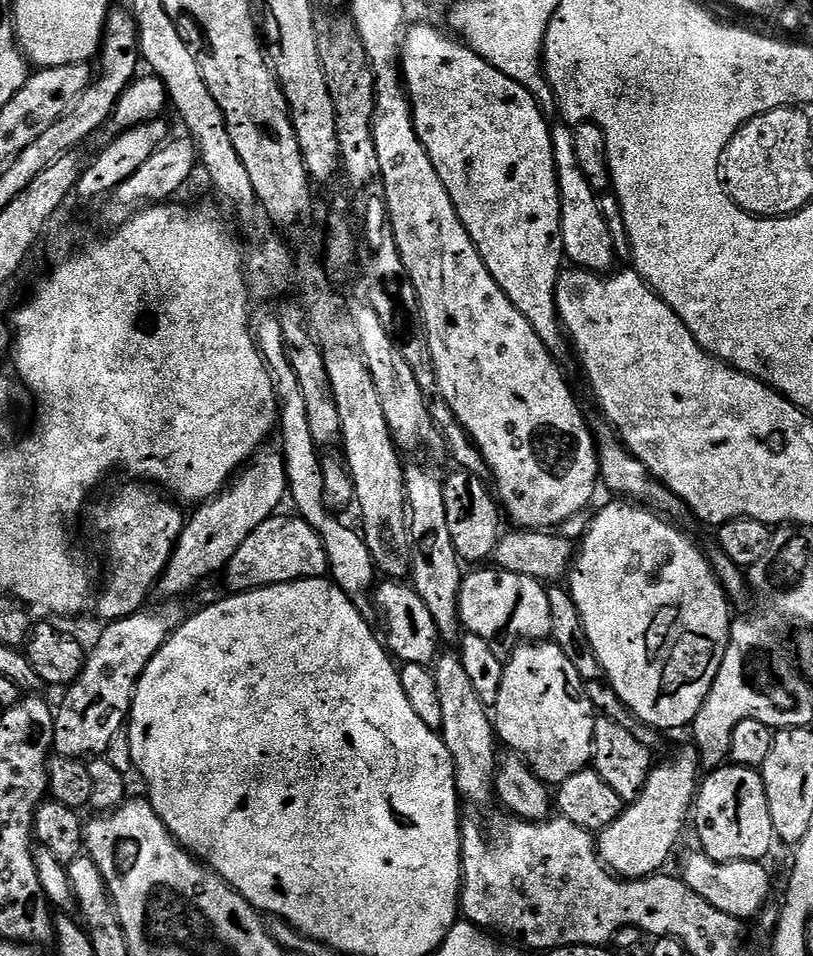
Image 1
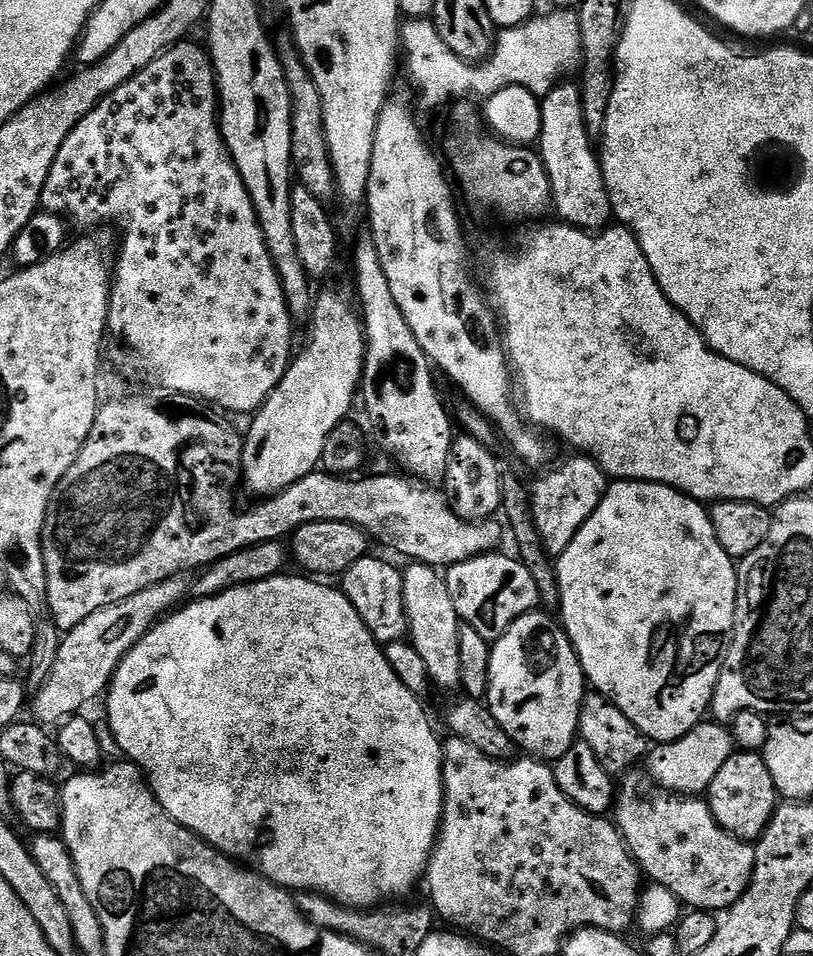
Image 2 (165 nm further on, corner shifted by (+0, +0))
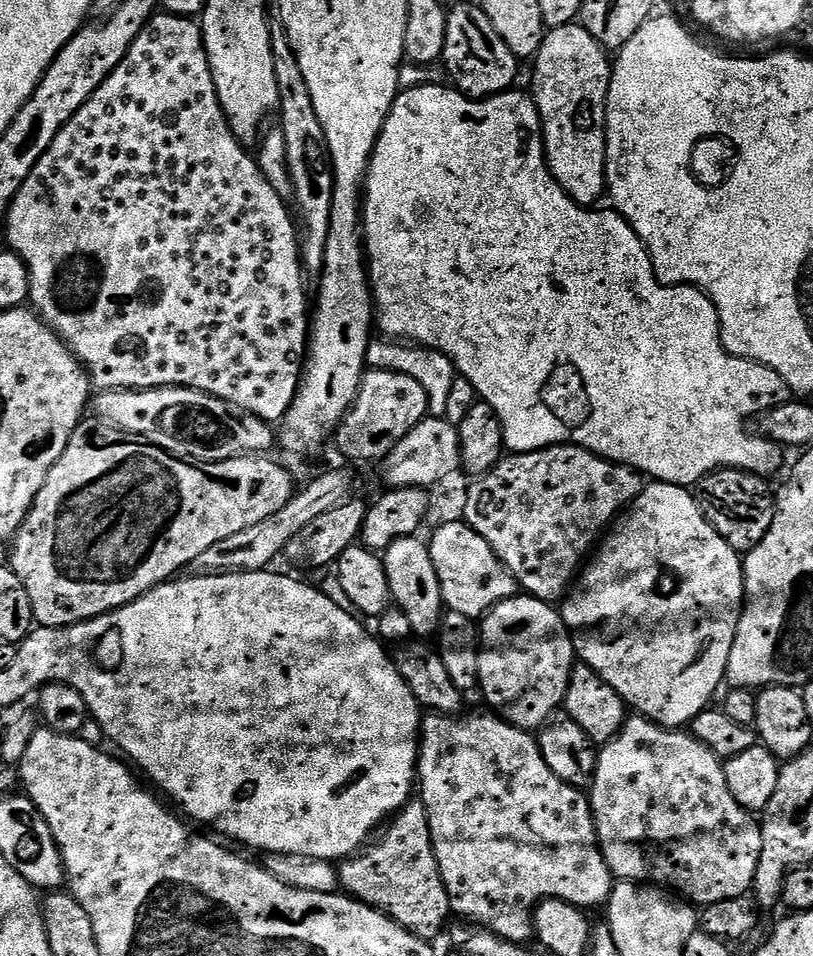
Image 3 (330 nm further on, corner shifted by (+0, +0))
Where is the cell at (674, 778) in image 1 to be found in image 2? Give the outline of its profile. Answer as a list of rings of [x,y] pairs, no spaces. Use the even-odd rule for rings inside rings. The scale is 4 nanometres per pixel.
[[[701,722],[694,726],[682,738],[669,744],[656,744],[646,757],[648,772],[652,775],[653,785],[659,786],[669,794],[679,794],[685,798],[696,798],[707,793],[714,774],[726,766],[732,757],[734,745],[732,733],[723,723]]]

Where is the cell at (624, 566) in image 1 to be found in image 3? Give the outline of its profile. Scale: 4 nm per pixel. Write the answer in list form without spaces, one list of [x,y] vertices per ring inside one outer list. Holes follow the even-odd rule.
[[[652,482],[649,485],[649,488],[648,485],[641,487],[635,500],[615,521],[611,531],[599,541],[594,555],[579,573],[574,587],[567,593],[562,604],[562,615],[564,624],[572,633],[572,645],[576,648],[577,657],[583,663],[589,664],[602,678],[606,678],[606,682],[610,682],[610,686],[618,690],[625,705],[633,713],[653,720],[663,728],[680,730],[691,725],[697,714],[713,703],[712,695],[716,691],[717,693],[721,691],[720,683],[722,685],[725,683],[726,666],[730,662],[730,646],[734,646],[734,634],[738,630],[740,614],[744,610],[744,565],[741,553],[732,549],[726,542],[726,538],[722,538],[722,534],[714,530],[714,526],[705,518],[703,510],[700,509],[700,503],[696,501],[695,495],[685,485],[659,482]]]

